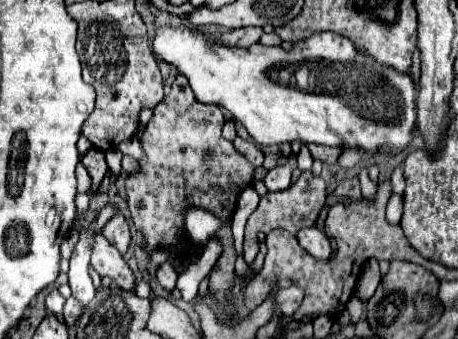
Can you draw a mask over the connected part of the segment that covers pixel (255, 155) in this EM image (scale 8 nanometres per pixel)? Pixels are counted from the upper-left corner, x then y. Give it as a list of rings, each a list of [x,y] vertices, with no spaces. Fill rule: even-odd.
[[[235,137],[235,147],[241,151],[241,153],[245,153],[247,155],[247,159],[255,165],[255,167],[261,167],[263,165],[263,159],[265,159],[265,155],[263,155],[263,151],[261,151],[261,147],[257,147],[255,143],[251,143],[251,141],[245,141],[245,139],[241,139],[241,137]]]

